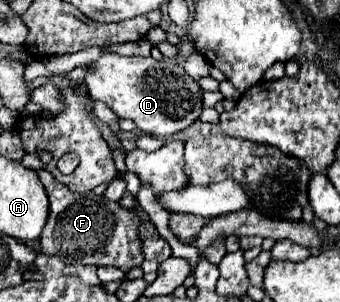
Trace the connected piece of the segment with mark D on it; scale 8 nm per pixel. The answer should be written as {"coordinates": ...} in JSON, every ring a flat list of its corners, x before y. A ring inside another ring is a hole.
{"coordinates":[[104,52,86,72,86,88,94,100,100,100,112,108,118,118,132,120,142,132,168,138,202,114,202,90,194,78,186,74,180,62,154,60,142,56,120,56]]}

